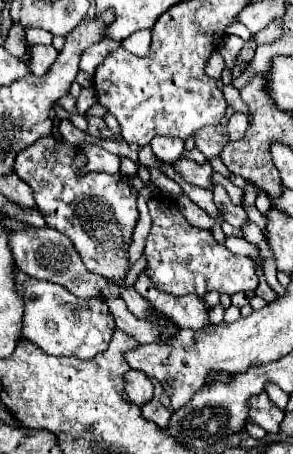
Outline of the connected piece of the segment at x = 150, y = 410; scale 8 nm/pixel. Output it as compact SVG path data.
M156 398L148 400L146 404L142 404L140 410L142 410L142 416L144 416L146 420L154 422L156 426L160 426L160 428L166 428L166 426L168 426L170 412L168 412L168 408L164 408Z

